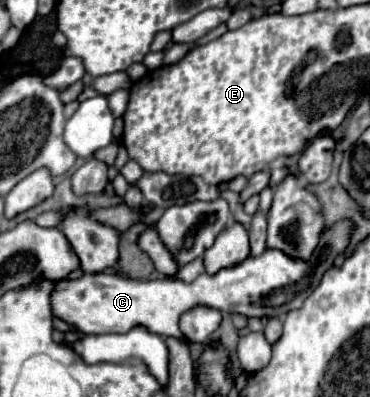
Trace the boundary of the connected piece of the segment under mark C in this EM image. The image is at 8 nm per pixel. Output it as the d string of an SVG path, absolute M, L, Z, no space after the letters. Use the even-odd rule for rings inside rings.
M339 220L339 222L335 222L333 226L327 226L325 228L325 232L321 234L321 242L319 242L319 246L317 246L317 250L313 252L313 258L309 258L309 262L301 262L301 258L289 258L289 254L281 254L281 250L265 250L261 256L249 256L245 262L241 262L241 264L237 264L237 266L233 266L233 268L225 268L225 270L219 270L217 274L201 274L197 280L193 280L193 282L183 282L183 280L171 280L171 278L165 278L165 280L133 280L133 278L127 278L127 276L121 276L121 274L115 274L115 272L111 272L111 274L83 274L83 276L79 276L79 278L75 278L75 280L57 280L57 282L53 282L53 294L51 294L51 306L53 306L53 316L55 318L61 318L61 320L65 320L69 326L75 326L79 332L83 332L83 334L123 334L123 332L127 332L127 330L131 330L133 326L137 326L137 324L141 324L141 326L147 326L151 332L155 332L155 334L159 334L159 336L173 336L173 338L177 338L177 340L181 340L181 342L185 342L185 344L189 344L187 340L185 340L185 336L181 334L181 330L179 330L179 316L183 314L183 312L187 312L189 308L193 308L193 306L211 306L211 308L217 308L217 310L221 310L221 312L229 312L229 314L243 314L243 316L257 316L257 318L261 318L261 316L279 316L279 314L283 314L285 310L289 312L289 310L295 310L295 308L301 308L301 304L303 304L303 300L313 292L313 288L321 282L321 278L323 278L323 274L325 274L325 270L329 270L331 266L333 266L333 260L335 260L335 256L339 256L339 254L343 254L345 250L347 250L347 246L349 246L349 242L351 242L351 234L353 234L353 222L351 220ZM301 278L303 278L303 294L299 292L297 294L297 290L293 290L293 288L297 288L299 284L301 284ZM281 288L287 288L287 290L293 290L293 294L291 294L291 298L287 300L287 304L283 304L283 306L267 306L267 304L263 304L263 300L269 296L269 294L273 294L275 290L281 290Z

